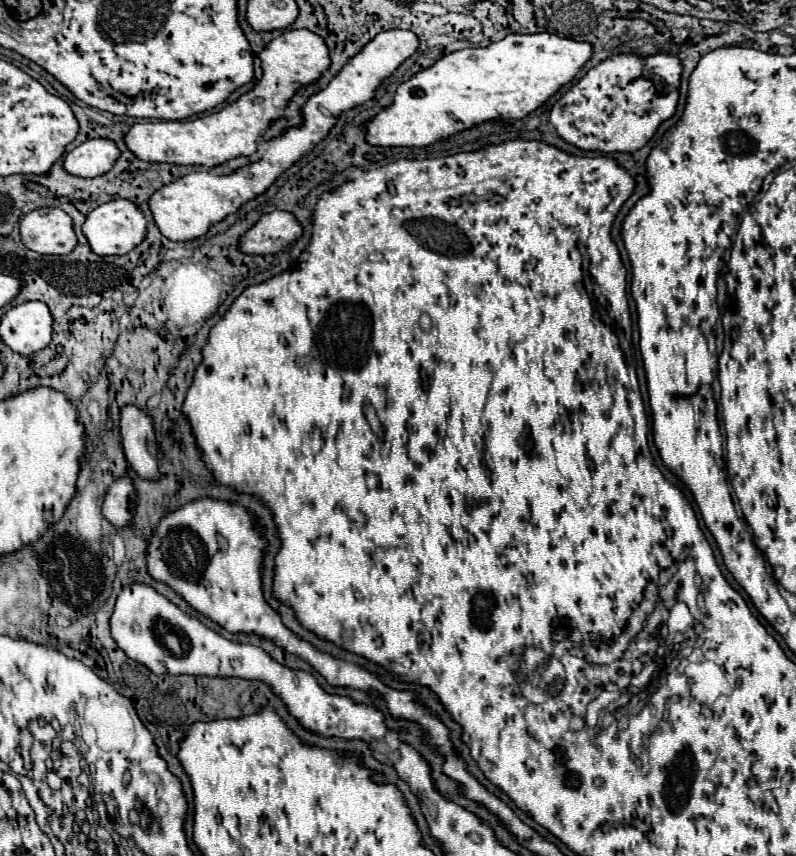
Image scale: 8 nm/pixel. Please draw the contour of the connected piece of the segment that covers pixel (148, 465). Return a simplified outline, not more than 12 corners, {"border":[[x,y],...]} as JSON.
{"border":[[137,407],[121,409],[123,455],[143,479],[157,479],[151,419]]}

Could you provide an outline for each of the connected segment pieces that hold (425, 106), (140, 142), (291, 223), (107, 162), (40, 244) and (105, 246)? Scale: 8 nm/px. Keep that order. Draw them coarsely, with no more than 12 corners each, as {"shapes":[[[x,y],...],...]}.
{"shapes":[[[509,33],[447,53],[363,123],[369,145],[425,147],[523,119],[589,43]],[[289,29],[263,77],[217,113],[135,123],[141,161],[219,165],[257,151],[293,93],[329,67],[325,41]],[[285,211],[263,215],[239,237],[249,255],[279,253],[301,235]],[[89,139],[65,155],[63,169],[97,177],[111,169],[119,149]],[[35,209],[21,219],[21,241],[45,255],[75,245],[71,217]],[[127,199],[87,213],[83,235],[101,257],[129,253],[147,221]]]}

